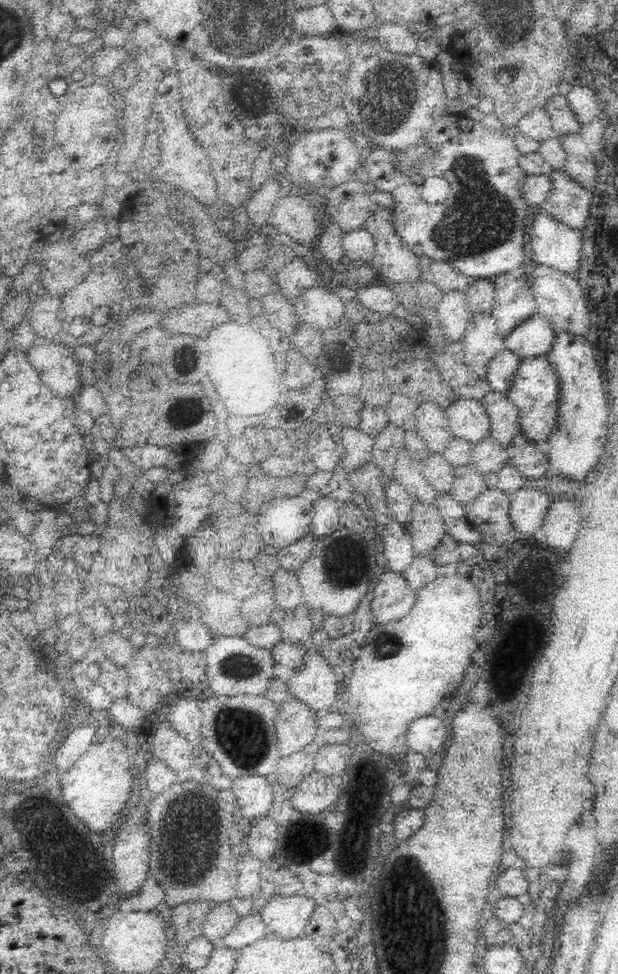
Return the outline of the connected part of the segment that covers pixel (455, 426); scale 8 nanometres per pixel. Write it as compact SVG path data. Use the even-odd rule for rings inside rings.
M458 397L445 411L454 437L475 444L490 436L490 419L482 401Z

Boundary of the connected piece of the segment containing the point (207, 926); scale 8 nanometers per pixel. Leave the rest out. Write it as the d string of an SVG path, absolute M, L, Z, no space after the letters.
M216 903L202 923L201 934L216 946L236 926L239 918L230 903Z

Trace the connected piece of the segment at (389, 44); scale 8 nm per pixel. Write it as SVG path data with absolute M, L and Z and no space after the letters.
M380 22L378 24L378 41L381 46L394 54L410 55L417 52L418 40L414 36L415 31L406 25Z

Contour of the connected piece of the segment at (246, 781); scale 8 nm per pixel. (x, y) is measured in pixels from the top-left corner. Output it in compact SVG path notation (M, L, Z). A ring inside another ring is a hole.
M241 776L231 782L230 789L242 807L244 820L267 816L272 808L272 786L265 776Z

